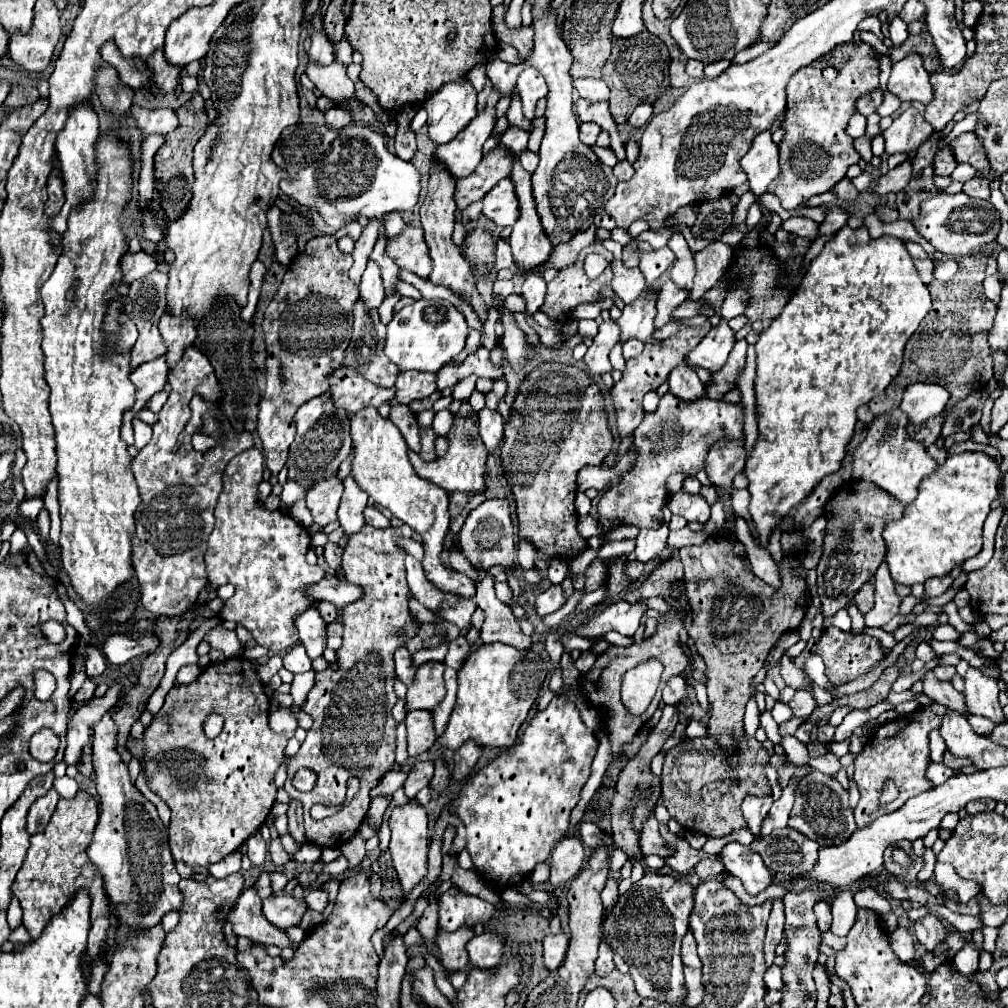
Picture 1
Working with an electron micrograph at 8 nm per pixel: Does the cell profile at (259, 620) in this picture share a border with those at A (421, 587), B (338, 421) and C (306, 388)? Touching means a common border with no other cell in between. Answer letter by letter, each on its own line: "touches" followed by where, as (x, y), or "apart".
A: apart
B: apart
C: touches (263, 457)

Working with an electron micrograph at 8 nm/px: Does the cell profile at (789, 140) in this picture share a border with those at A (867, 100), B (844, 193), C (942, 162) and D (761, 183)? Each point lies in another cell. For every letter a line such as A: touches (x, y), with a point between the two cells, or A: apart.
A: touches (863, 94)
B: touches (838, 182)
C: apart
D: touches (779, 167)

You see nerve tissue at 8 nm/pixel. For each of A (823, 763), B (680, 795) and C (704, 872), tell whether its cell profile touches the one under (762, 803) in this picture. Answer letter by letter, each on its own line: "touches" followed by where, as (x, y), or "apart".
A: apart
B: touches (741, 810)
C: apart

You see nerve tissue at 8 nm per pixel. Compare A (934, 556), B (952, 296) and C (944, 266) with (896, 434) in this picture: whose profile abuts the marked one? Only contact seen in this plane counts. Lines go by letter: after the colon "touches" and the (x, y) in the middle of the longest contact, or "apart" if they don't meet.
A: touches (920, 484)
B: touches (886, 413)
C: apart

